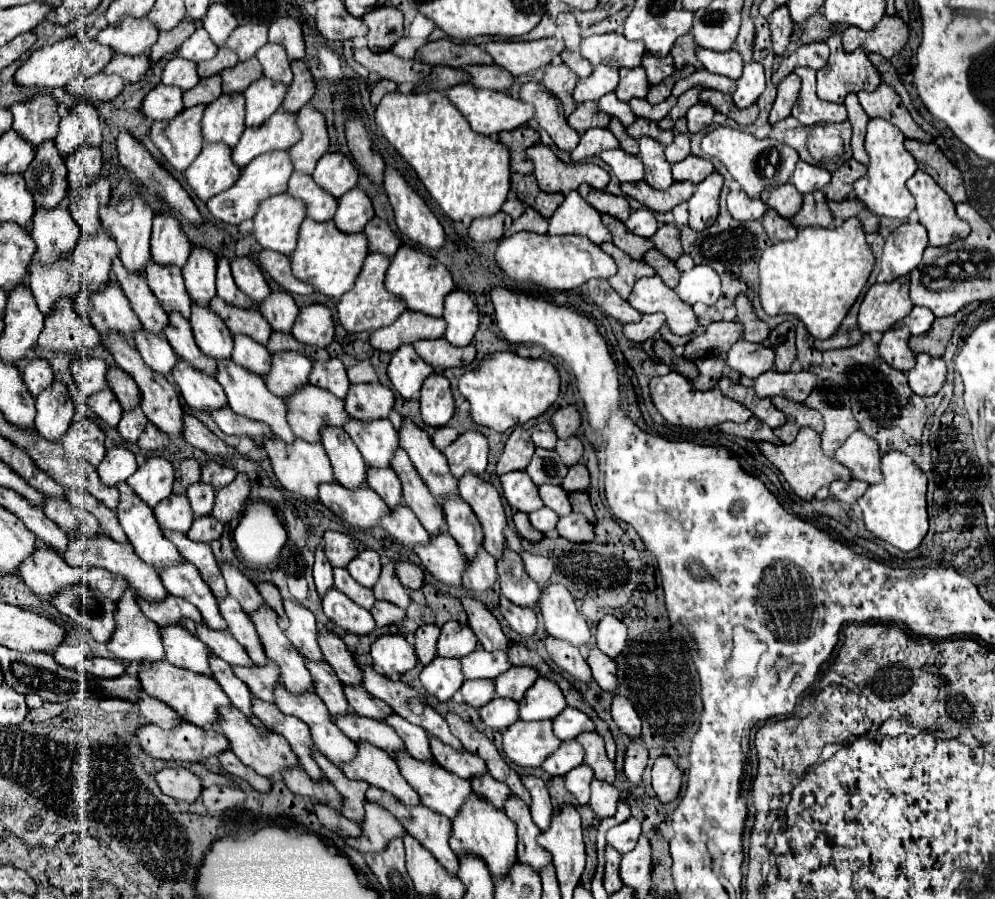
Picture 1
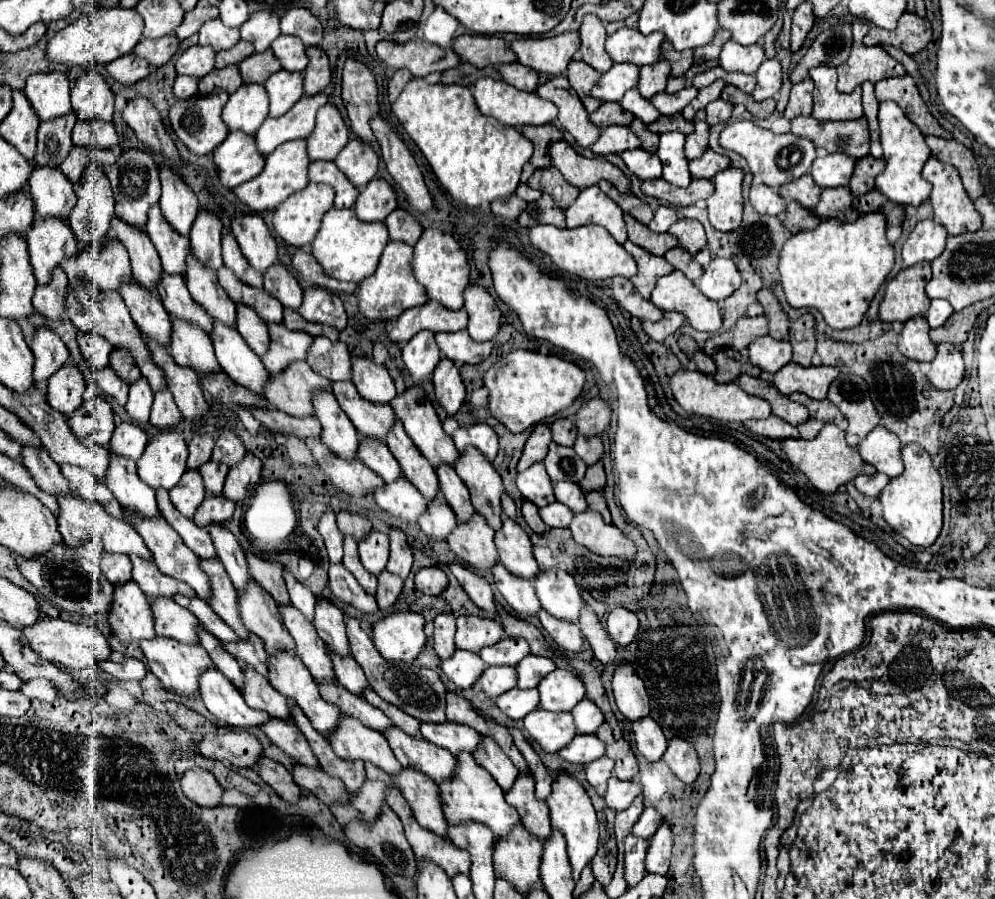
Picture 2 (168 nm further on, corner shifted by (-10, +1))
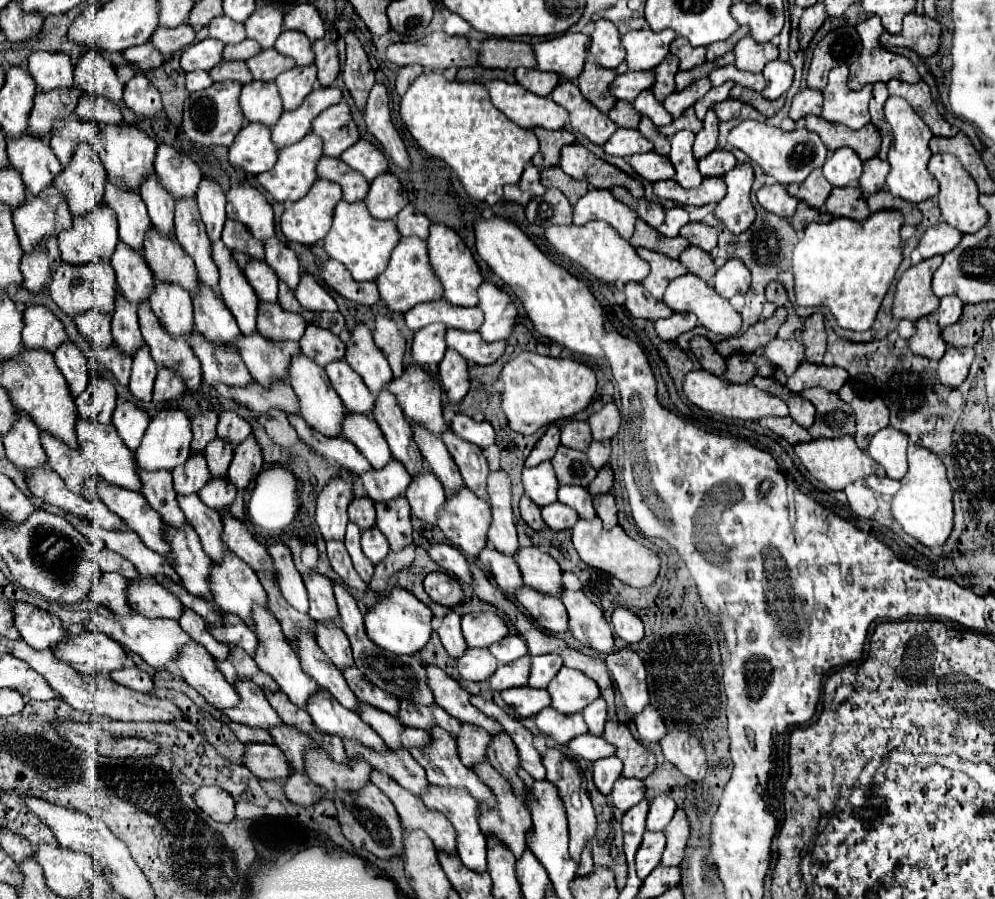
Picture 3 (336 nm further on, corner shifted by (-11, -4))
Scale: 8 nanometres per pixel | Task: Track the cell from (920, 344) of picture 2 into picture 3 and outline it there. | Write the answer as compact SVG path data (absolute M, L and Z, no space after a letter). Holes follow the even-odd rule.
M924 316L916 322L916 334L908 340L912 352L920 356L928 356L930 360L940 360L946 352L946 342L942 338L942 330L934 316Z

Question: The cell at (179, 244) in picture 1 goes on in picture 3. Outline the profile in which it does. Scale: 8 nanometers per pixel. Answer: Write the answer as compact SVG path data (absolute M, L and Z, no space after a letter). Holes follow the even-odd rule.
M160 142L154 158L154 170L160 176L160 182L172 192L174 200L196 196L202 172L190 156Z

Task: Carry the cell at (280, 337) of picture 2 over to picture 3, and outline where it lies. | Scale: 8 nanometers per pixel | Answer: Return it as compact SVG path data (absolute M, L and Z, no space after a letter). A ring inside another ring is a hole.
M260 302L256 328L262 336L270 340L300 340L306 330L306 320L300 314L286 312L280 308L278 302Z

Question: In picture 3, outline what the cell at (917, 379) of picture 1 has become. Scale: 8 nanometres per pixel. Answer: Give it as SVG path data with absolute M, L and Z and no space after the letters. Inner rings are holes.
M948 346L946 354L940 358L938 368L936 368L936 376L944 386L960 386L966 376L968 376L968 368L974 360L974 348L954 348Z

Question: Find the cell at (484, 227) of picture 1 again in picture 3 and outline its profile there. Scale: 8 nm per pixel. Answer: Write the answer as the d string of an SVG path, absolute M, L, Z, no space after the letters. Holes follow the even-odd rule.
M514 184L514 186L504 186L504 202L512 202L512 204L526 206L530 198L532 198L532 194L530 194L530 192L522 192L518 184Z

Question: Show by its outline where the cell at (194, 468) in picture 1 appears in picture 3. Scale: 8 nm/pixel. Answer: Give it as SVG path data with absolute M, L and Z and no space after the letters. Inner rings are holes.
M202 412L192 418L192 450L204 450L208 442L214 440L216 436L216 422L218 414L216 412Z

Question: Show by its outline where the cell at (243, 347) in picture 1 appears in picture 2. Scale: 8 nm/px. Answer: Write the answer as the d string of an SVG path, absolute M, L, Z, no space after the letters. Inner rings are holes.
M237 307L237 331L251 347L251 351L263 357L269 349L269 331L265 323L255 319L255 311L247 311L247 307Z

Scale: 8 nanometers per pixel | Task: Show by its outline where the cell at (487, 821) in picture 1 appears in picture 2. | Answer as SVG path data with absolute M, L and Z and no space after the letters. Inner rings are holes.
M463 755L463 759L459 759L459 779L455 779L455 783L447 783L447 787L439 787L439 793L443 795L443 803L447 803L447 821L451 825L475 821L489 827L495 839L505 839L521 823L517 809L505 801L495 779L491 779L491 775L487 775L487 771L483 771L471 755Z

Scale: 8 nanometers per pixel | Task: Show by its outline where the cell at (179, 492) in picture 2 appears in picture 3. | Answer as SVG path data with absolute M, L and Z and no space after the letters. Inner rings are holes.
M192 452L186 464L172 470L172 476L178 494L196 494L210 478L204 452Z

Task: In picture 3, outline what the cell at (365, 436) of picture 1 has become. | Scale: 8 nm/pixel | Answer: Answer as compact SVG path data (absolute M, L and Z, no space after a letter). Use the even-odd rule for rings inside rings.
M336 360L326 366L328 378L336 394L342 398L344 408L360 414L372 414L374 408L374 394L368 392L366 384L356 376L346 360Z

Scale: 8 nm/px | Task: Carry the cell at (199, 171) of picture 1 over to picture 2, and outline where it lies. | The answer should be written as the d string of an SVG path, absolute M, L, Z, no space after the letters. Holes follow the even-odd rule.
M231 131L227 139L213 151L213 163L219 173L219 181L225 189L251 181L263 169L263 155L255 151L255 139L243 135L243 131Z

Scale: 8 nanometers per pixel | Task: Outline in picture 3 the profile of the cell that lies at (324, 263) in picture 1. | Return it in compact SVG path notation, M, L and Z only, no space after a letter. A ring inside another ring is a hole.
M340 200L334 212L334 222L324 238L324 250L330 258L342 262L350 272L352 278L358 282L364 280L376 280L388 266L390 252L400 240L400 232L396 228L394 220L376 220L370 216L366 202L344 202Z

